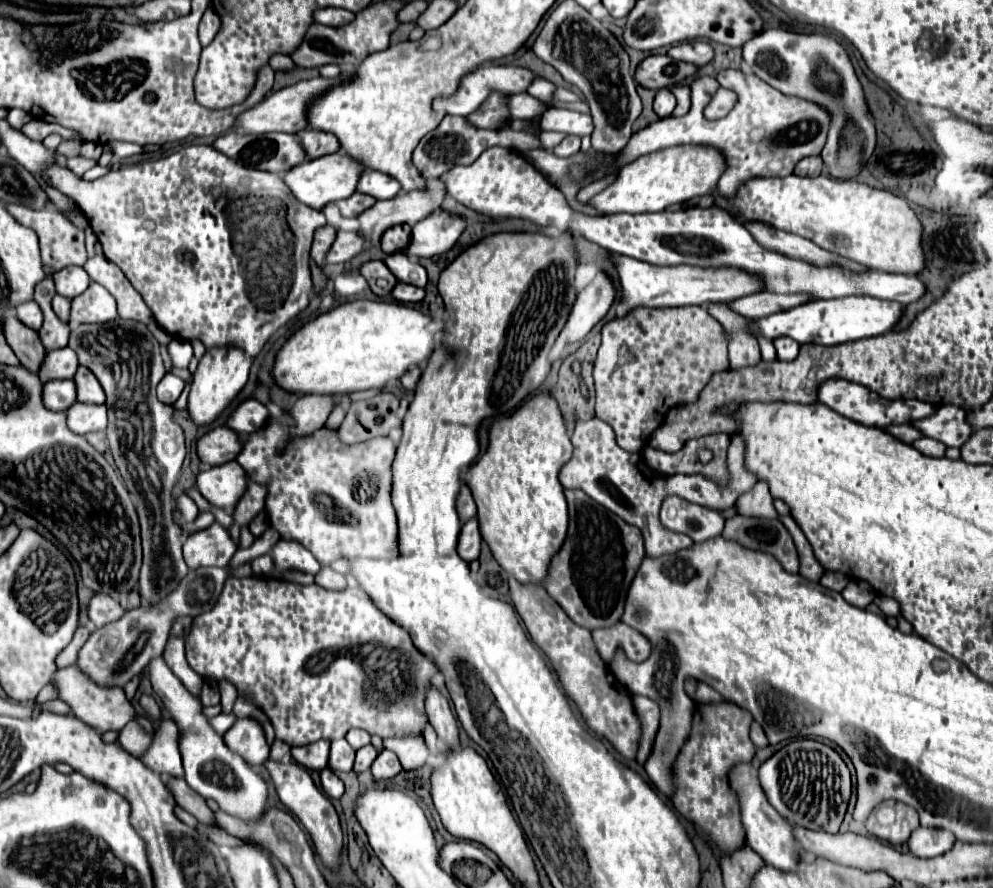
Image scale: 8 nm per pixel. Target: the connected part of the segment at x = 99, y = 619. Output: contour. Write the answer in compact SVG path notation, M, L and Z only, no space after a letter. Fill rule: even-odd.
M106 593L94 595L90 601L90 607L88 607L88 615L96 627L104 627L106 623L118 621L124 613L126 613L126 609L122 609L122 605Z

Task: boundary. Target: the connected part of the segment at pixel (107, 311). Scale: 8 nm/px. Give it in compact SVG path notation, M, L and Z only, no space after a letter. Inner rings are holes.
M98 283L72 299L72 323L106 323L118 317L116 299Z

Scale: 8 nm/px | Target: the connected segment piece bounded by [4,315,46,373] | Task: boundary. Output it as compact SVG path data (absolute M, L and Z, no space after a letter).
M4 315L4 339L10 345L10 349L16 353L20 363L32 371L38 373L40 363L44 359L46 349L40 343L40 337L36 331L26 327L16 319L16 315Z

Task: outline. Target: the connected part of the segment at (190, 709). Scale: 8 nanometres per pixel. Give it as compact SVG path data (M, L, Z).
M152 659L148 665L150 681L156 691L156 695L164 701L168 713L178 723L180 729L180 753L184 761L186 771L186 783L198 793L206 795L210 799L216 799L220 809L236 815L240 819L258 819L266 811L266 797L268 797L268 785L262 781L262 777L236 753L232 753L226 745L222 735L212 731L208 725L208 719L202 715L202 705L196 697L192 697L186 687L174 677L174 673L166 667L164 659Z

